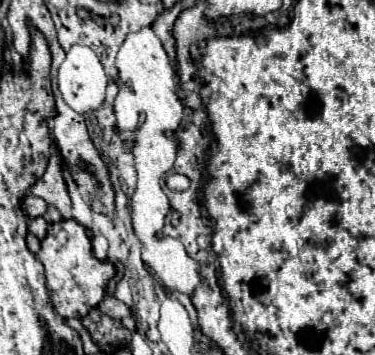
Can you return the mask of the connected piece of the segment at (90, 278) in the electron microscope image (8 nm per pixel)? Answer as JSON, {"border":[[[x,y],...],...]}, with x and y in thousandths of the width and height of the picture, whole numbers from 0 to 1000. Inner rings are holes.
{"border":[[[160,620],[128,642],[128,665],[112,676],[101,732],[117,749],[144,873],[165,896],[224,896],[251,862],[267,856],[277,839],[283,794],[304,777],[304,749],[251,727],[229,642],[197,620]]]}

